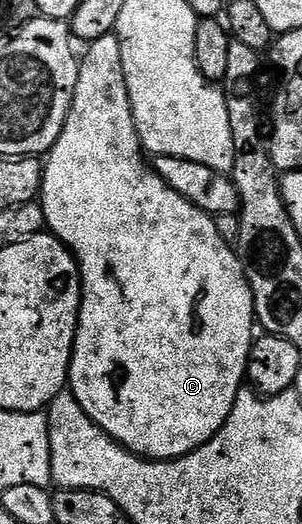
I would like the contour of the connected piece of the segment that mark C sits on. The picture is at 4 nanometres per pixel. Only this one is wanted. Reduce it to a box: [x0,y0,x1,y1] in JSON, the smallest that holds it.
[40,34,256,460]

